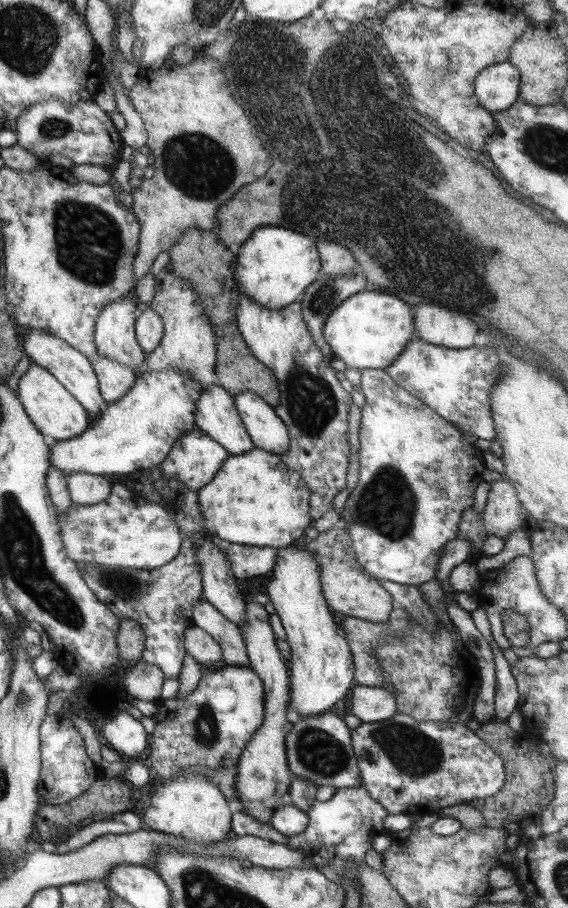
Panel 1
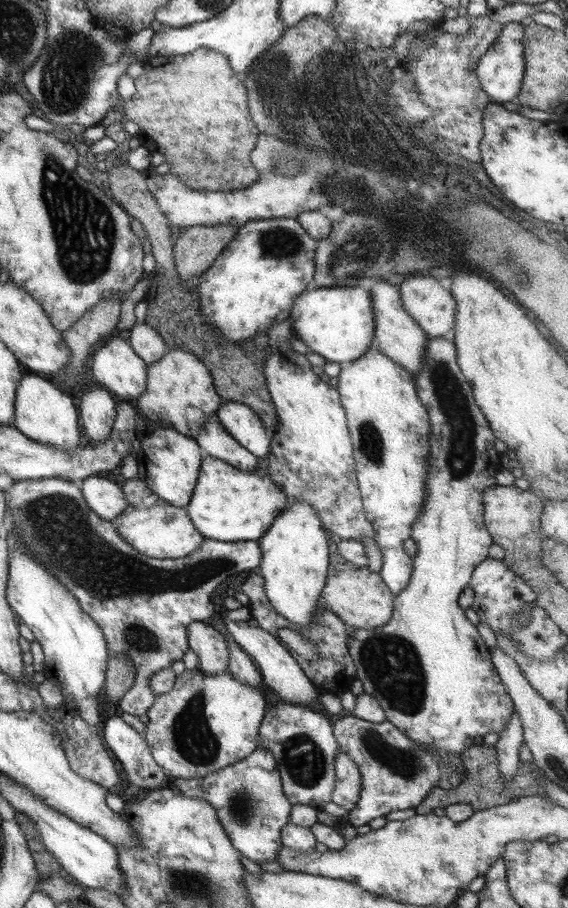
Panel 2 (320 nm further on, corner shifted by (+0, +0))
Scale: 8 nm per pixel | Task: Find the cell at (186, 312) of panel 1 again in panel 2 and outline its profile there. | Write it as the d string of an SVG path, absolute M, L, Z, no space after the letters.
M170 348L158 362L147 365L146 390L134 404L144 418L153 418L159 427L176 430L196 441L200 429L220 409L222 402L207 366L181 348Z

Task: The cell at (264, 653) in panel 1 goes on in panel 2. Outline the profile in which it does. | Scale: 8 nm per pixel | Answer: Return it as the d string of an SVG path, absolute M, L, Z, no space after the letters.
M258 746L241 761L215 770L204 778L173 778L171 788L188 798L199 798L211 804L218 822L240 854L256 863L278 860L283 849L281 828L289 823L293 804L284 794L277 762L269 750Z

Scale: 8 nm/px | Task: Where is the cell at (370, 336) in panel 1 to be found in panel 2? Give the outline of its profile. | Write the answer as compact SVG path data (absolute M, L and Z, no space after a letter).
M322 287L298 295L289 320L294 336L327 361L338 364L355 361L371 346L375 327L371 296L360 287Z

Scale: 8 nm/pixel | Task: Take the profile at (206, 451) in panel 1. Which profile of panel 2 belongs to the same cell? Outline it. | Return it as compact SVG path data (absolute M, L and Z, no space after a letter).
M156 427L156 430L142 438L137 462L140 472L138 479L143 480L154 494L172 506L185 508L193 496L195 482L200 474L200 464L204 454L198 443L176 430Z

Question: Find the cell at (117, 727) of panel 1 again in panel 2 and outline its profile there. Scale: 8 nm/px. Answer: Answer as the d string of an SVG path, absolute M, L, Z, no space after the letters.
M114 715L102 728L104 742L122 766L126 778L146 792L161 789L170 779L154 760L145 736L126 724L120 715Z

